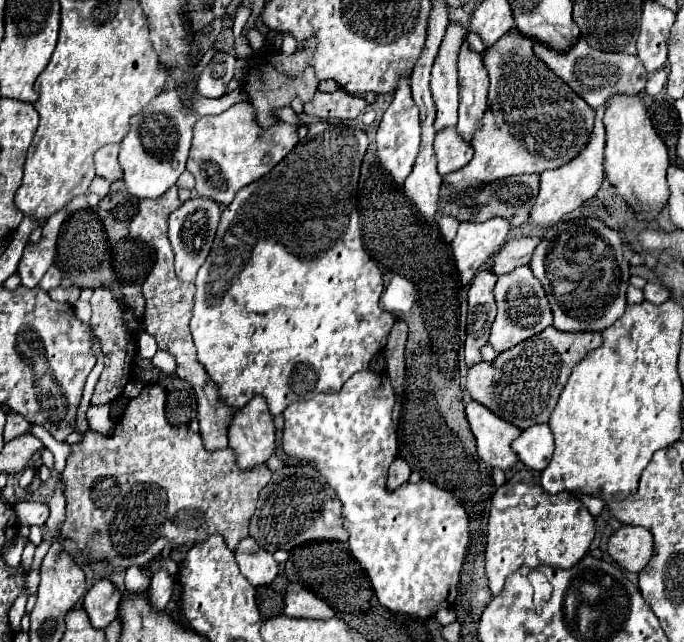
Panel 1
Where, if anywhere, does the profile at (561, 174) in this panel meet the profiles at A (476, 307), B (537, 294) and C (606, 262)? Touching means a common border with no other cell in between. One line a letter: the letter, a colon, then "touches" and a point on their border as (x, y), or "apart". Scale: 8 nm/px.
A: apart
B: apart
C: touches (553, 226)

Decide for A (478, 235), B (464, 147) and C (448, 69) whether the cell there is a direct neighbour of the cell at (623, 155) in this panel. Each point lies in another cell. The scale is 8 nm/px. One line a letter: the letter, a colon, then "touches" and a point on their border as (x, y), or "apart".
A: apart
B: apart
C: apart

